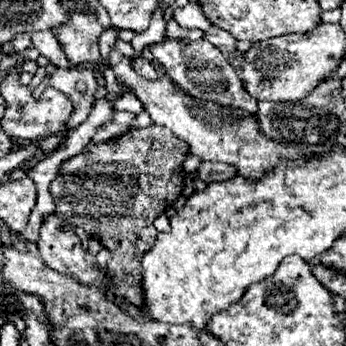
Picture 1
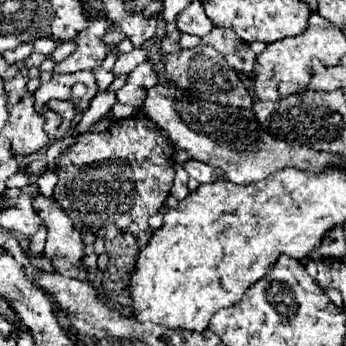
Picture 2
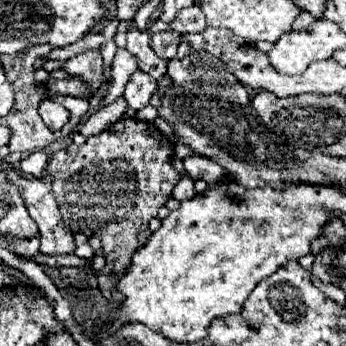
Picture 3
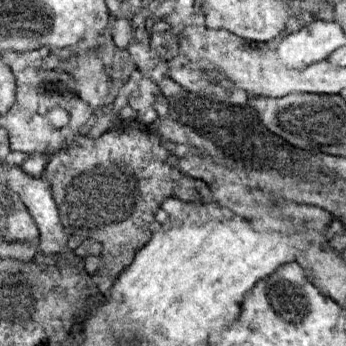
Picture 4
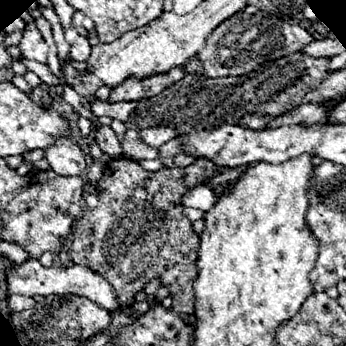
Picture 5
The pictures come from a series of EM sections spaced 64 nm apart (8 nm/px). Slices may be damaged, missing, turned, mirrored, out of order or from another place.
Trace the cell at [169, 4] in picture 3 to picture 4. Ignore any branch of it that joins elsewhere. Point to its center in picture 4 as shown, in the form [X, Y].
[183, 2]

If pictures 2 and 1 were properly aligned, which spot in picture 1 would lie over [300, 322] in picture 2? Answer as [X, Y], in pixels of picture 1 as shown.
[304, 322]

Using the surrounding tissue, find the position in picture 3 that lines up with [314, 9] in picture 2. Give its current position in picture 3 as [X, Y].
[312, 6]

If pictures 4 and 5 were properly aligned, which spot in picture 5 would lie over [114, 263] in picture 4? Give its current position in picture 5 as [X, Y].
[183, 282]

